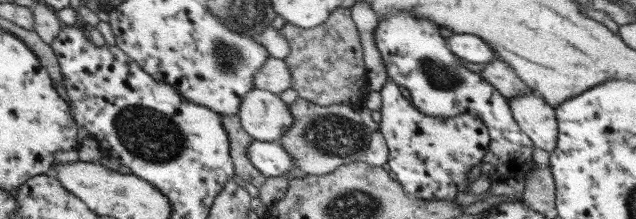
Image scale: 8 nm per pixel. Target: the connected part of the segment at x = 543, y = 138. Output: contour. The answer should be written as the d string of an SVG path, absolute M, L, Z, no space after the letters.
M529 93L508 99L511 115L521 130L533 141L535 148L551 152L558 141L558 124L556 110L536 93Z

